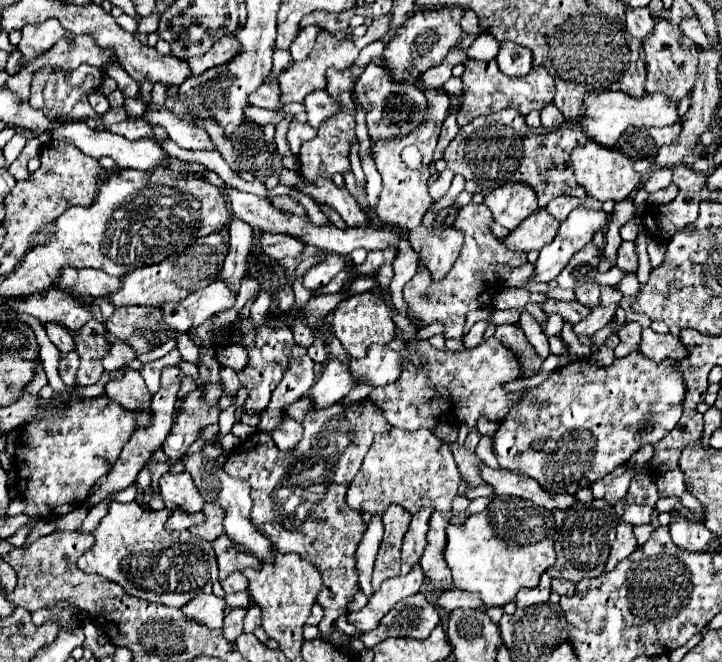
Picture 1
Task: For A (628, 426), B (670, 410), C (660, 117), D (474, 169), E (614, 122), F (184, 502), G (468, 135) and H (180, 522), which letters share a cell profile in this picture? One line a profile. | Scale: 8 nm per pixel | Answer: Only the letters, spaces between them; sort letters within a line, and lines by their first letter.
A B
C E
D G
F
H

